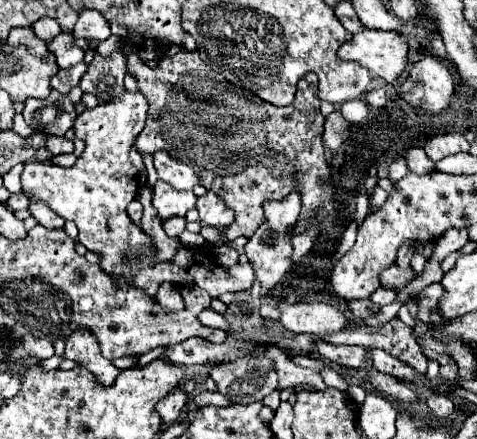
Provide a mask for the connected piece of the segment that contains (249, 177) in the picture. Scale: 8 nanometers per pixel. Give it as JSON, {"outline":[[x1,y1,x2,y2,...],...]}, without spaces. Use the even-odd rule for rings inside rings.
{"outline":[[135,49,127,51,127,53,125,53,125,59,127,59,127,71,135,77,139,91,141,91,141,93,147,97,147,101,149,101,147,125,145,125,145,129,141,131,141,135,137,137,137,141,135,141,137,151,139,151,141,155,153,155,153,153,157,153,157,151,167,151,173,159,177,159,177,161,181,161,181,163,189,161,189,167,193,167,193,171,195,171,197,177,201,179,201,185,203,185,205,189,217,193,217,195,225,201,225,205,229,205,229,207,235,211,235,221,233,221,233,225,231,225,229,229,225,229,225,239,233,241,235,237,251,237,251,235,255,233,255,229,257,229,257,227,261,225,261,221,263,221,261,203,263,203,265,199,283,199,283,197,289,195,293,189,299,189,299,191,301,191,301,197,303,197,303,211,301,211,301,217,299,217,299,221,297,221,297,229,295,229,293,233,303,233,303,231,307,229,307,225,309,225,309,219,313,217,313,211,319,211,319,215,317,215,317,219,315,219,317,229,323,231,323,233,327,233,331,239,337,237,337,233,335,233,335,219,337,219,337,217,343,217,343,215,345,215,345,209,343,209,343,205,337,205,337,203,333,201,331,169,329,169,329,165,327,165,327,161,325,161,325,147,323,147,323,139,321,139,321,137,323,137,323,121,325,121,325,119,323,119,323,115,321,115,321,111,319,111,319,97,317,97,317,89,315,89,315,87,317,87,317,75,315,75,315,73,307,73,307,75,301,77,301,81,299,81,299,85,297,85,297,93,295,93,295,103,291,103,291,105,287,105,287,107,275,107,275,105,269,105,269,103,261,101,257,95,253,95,253,93,249,93,249,91,245,91,245,89,241,89,241,87,229,83,223,75,215,73,215,71,199,57,197,51,193,51,193,53,177,53,177,55,173,55,173,57,165,57,165,59,159,61,157,67,147,67,147,65,141,61,141,57,139,57,139,53,137,53]]}

